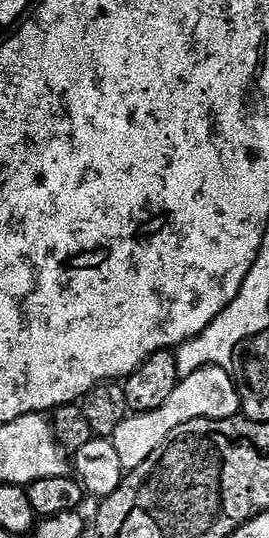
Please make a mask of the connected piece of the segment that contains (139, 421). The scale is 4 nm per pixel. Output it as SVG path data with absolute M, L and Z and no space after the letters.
M203 367L198 369L198 373L190 373L190 377L181 379L162 409L154 409L141 415L129 414L110 436L125 472L133 471L138 465L145 463L168 440L170 433L174 433L178 425L186 425L186 421L237 418L242 411L242 391L236 388L232 373L227 367Z

